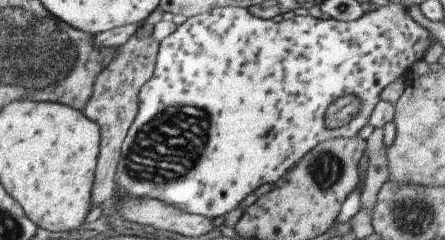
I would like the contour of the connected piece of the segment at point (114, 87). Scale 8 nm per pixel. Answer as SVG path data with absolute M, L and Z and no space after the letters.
M159 32L140 40L131 36L123 45L115 48L115 58L94 79L92 94L82 110L84 116L99 126L99 153L90 189L90 209L107 203L108 198L114 196L115 168L120 156L120 147L138 106L137 92L151 77L159 40Z

